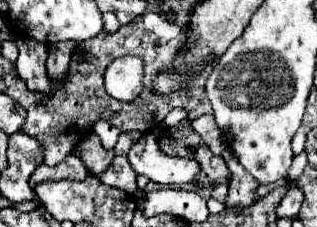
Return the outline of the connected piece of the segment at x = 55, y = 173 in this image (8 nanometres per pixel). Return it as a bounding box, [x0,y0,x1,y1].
[31,154,87,182]

